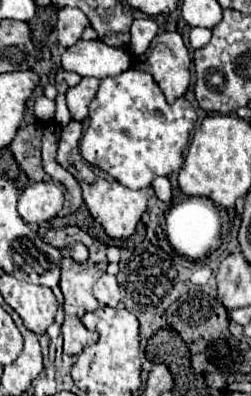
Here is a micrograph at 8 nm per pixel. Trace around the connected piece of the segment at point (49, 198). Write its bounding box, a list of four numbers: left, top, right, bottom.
[17,183,63,225]

